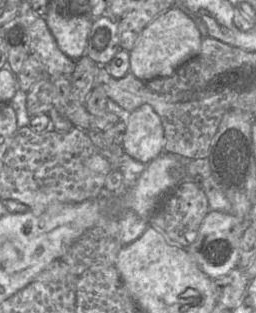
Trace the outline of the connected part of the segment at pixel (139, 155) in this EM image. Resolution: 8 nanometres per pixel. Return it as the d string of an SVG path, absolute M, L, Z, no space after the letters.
M141 105L129 113L121 145L125 154L147 165L164 151L164 145L160 117L150 105Z

